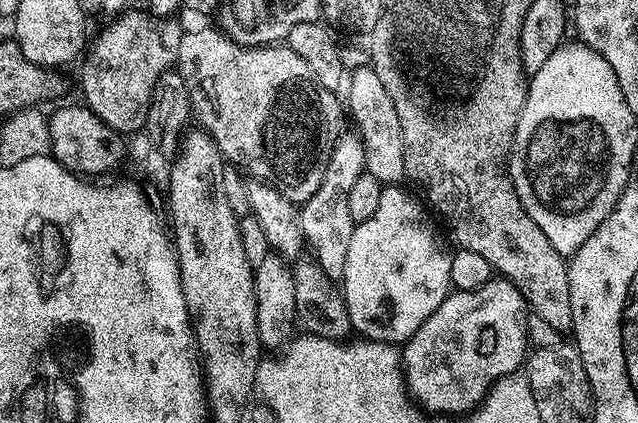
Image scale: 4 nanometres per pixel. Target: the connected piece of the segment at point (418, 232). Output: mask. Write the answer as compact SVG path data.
M384 185L377 212L351 233L341 275L352 331L374 342L406 343L453 290L449 276L452 251L439 250L428 207L403 188Z

